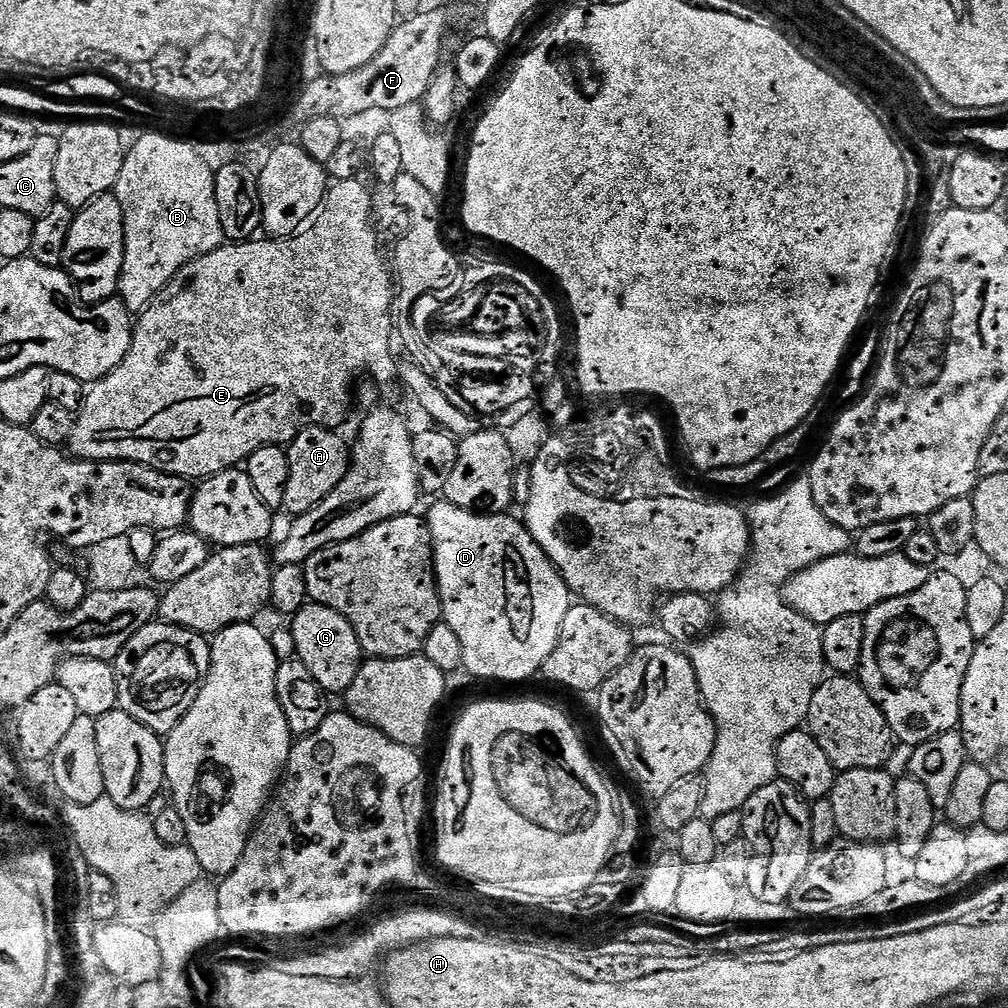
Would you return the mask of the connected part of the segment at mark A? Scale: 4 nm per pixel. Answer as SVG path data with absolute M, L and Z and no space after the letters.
M328 426L304 428L292 439L286 448L290 462L290 482L286 482L286 498L283 511L289 512L289 517L295 518L306 514L318 502L322 502L342 482L348 473L350 463L350 448L342 437Z

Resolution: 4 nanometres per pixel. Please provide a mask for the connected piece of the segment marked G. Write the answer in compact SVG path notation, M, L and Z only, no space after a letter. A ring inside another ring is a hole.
M309 602L301 612L291 617L290 627L294 634L295 659L302 661L306 670L314 674L314 682L318 682L326 694L347 693L354 678L358 678L358 670L365 659L358 634L354 634L354 626L350 626L350 622L346 622L338 610Z

